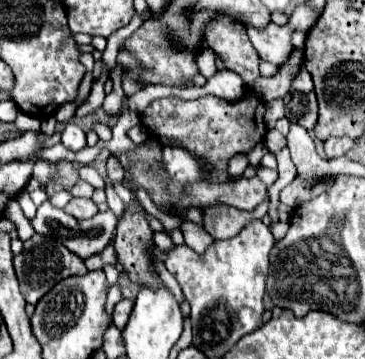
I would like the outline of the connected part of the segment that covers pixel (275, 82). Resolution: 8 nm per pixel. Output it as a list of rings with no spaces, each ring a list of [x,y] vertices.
[[[301,51],[299,53],[295,53],[293,57],[291,57],[291,61],[287,63],[287,65],[283,65],[281,69],[279,69],[279,73],[275,75],[275,77],[259,77],[257,81],[255,81],[255,93],[265,101],[265,103],[269,103],[269,101],[273,101],[273,99],[277,99],[277,97],[285,97],[287,93],[289,93],[289,89],[291,89],[291,79],[293,79],[293,67],[295,65],[301,65]]]

